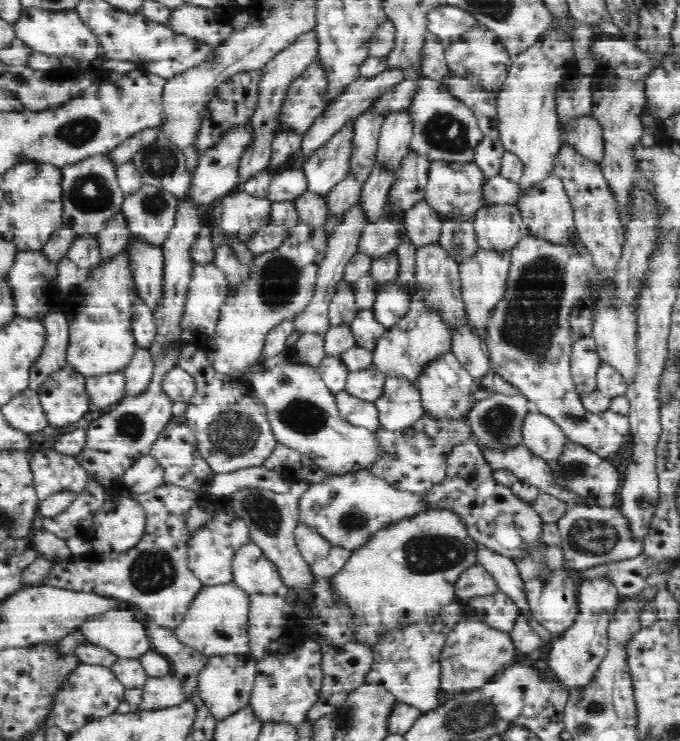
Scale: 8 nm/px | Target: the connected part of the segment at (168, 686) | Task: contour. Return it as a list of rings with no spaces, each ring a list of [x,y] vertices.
[[[176,676],[164,679],[149,678],[143,689],[143,698],[134,710],[142,712],[167,710],[185,699],[184,689]]]

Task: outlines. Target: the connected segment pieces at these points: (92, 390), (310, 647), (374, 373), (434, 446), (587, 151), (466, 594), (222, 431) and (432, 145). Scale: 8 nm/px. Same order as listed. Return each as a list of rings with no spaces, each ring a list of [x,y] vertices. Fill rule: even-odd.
[[[123,370],[87,377],[85,387],[90,394],[92,408],[104,409],[119,404],[127,396],[126,382]]]
[[[305,637],[303,642],[292,650],[257,662],[257,676],[250,698],[256,715],[264,721],[282,719],[293,725],[307,718],[312,706],[319,702],[322,692],[321,649],[312,639]]]
[[[375,368],[350,372],[345,392],[361,400],[376,403],[385,394],[386,378]]]
[[[423,418],[416,427],[408,429],[404,435],[392,435],[382,429],[378,432],[384,451],[387,456],[374,468],[377,476],[389,480],[396,488],[405,491],[428,491],[432,490],[436,484],[442,483],[447,478],[447,467],[449,452],[456,445],[460,445],[471,438],[467,423],[460,425],[442,425],[442,423],[432,423]]]
[[[582,118],[578,126],[570,128],[566,134],[566,139],[570,141],[573,150],[580,154],[584,160],[587,160],[594,166],[601,167],[606,154],[606,143],[604,143],[604,129],[602,125],[593,118]]]
[[[479,564],[472,566],[458,582],[456,582],[457,600],[463,604],[470,599],[484,596],[494,596],[500,592],[496,579]]]
[[[195,343],[185,345],[180,351],[178,366],[195,380],[195,394],[188,400],[184,416],[202,459],[218,474],[263,466],[278,440],[265,405],[256,397],[248,381],[218,372],[210,364],[206,351]]]
[[[420,76],[422,86],[414,102],[410,104],[414,117],[414,134],[410,144],[411,151],[424,156],[430,163],[472,164],[476,160],[476,148],[485,136],[478,128],[475,114],[463,102],[460,102],[450,90],[442,84]]]

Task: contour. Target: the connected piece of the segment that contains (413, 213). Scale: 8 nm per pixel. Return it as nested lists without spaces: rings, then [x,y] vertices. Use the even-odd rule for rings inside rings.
[[[425,201],[405,214],[403,220],[406,225],[406,238],[414,248],[440,245],[443,222],[438,212],[428,207]]]

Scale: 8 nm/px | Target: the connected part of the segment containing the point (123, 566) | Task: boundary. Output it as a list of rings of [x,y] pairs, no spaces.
[[[162,484],[156,490],[138,496],[136,499],[146,513],[146,535],[137,548],[123,554],[94,553],[57,560],[45,579],[34,586],[90,592],[130,602],[138,606],[138,610],[146,616],[146,622],[174,631],[184,622],[186,612],[204,590],[204,584],[188,566],[188,537],[183,526],[185,514],[197,496],[194,492],[171,484]]]

